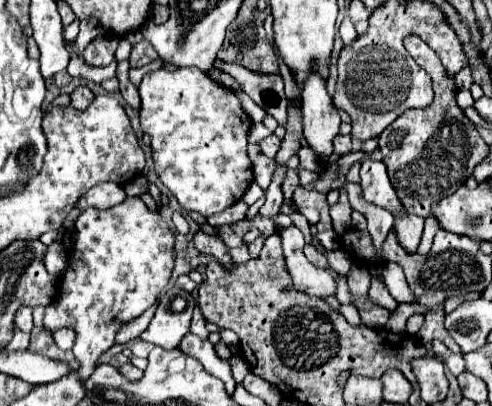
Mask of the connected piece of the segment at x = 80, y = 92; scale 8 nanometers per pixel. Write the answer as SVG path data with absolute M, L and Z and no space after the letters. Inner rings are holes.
M77 86L71 94L71 106L79 108L79 110L87 108L91 104L91 100L93 100L93 92L87 86Z

